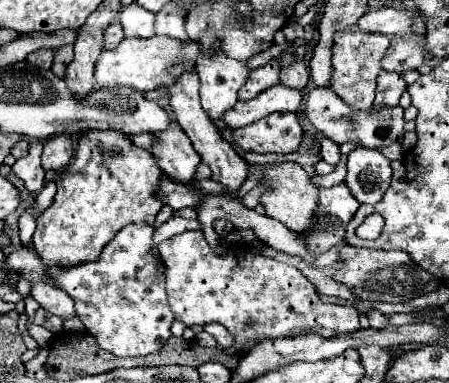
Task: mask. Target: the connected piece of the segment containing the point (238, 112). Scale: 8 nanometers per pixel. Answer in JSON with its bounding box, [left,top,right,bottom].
[224,83,302,129]

